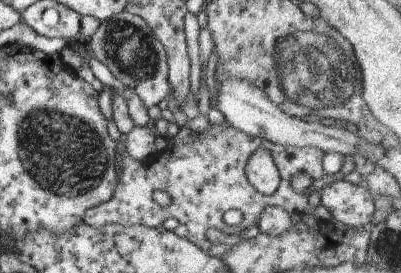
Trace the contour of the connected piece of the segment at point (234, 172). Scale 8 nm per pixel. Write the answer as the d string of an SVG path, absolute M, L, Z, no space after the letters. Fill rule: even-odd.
M224 121L219 122L218 125L212 124L207 130L196 132L191 142L155 152L145 160L135 160L124 155L121 160L121 172L116 176L116 185L111 198L107 202L89 208L83 215L82 222L91 228L101 228L106 224L124 227L145 225L157 228L161 227L167 218L175 218L178 224L186 226L186 239L206 251L211 246L205 239L207 229L217 228L225 234L238 235L247 226L257 225L259 214L263 212L265 206L277 206L289 214L292 212L301 214L309 208L307 197L311 192L345 178L353 170L352 158L341 155L340 169L333 174L325 173L321 167L324 153L319 148L281 146L265 138L247 136ZM257 148L269 150L280 176L277 190L270 195L259 194L243 174L247 159ZM297 172L305 172L311 178L311 186L305 192L295 192L291 188L289 180ZM156 190L165 192L171 198L171 204L167 204L165 208L157 206L155 200L151 198L151 193ZM227 210L241 212L241 222L233 226L225 224L222 216Z

